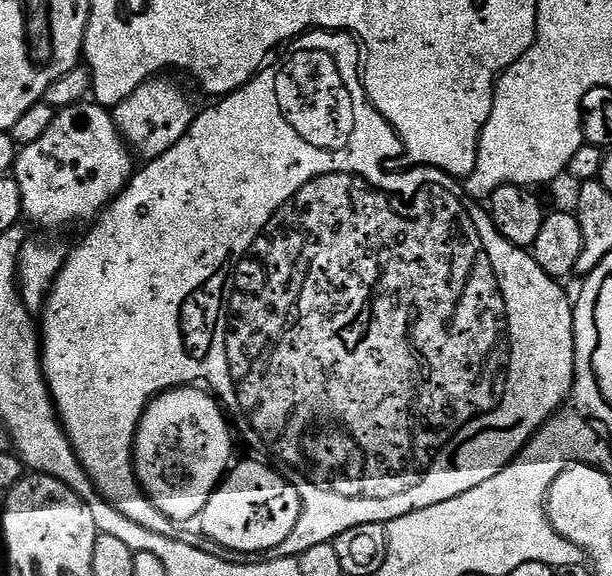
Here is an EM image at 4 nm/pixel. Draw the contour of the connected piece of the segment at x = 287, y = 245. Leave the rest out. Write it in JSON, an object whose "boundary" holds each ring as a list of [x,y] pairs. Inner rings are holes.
{"boundary":[[[327,31],[308,32],[286,50],[288,53],[276,65],[268,64],[248,85],[218,98],[212,109],[204,113],[202,110],[187,134],[173,143],[165,155],[154,157],[132,173],[126,189],[99,214],[83,242],[71,254],[66,254],[63,269],[55,276],[55,284],[47,295],[47,304],[41,314],[41,356],[43,376],[51,389],[51,398],[55,400],[55,412],[99,494],[117,507],[125,519],[133,519],[133,523],[145,527],[145,531],[166,537],[177,533],[173,519],[163,515],[139,485],[132,449],[139,420],[147,405],[159,394],[178,386],[208,381],[215,388],[211,388],[214,396],[226,403],[231,397],[232,377],[239,409],[251,432],[250,444],[287,445],[287,450],[281,453],[282,462],[291,467],[289,475],[298,485],[305,512],[303,521],[299,521],[299,529],[295,529],[295,537],[291,537],[287,545],[281,545],[279,557],[296,559],[309,551],[309,547],[317,547],[317,543],[334,542],[335,537],[341,535],[341,531],[349,531],[349,527],[382,525],[418,509],[445,503],[465,491],[473,491],[473,487],[481,487],[481,483],[493,479],[497,471],[515,460],[539,428],[563,408],[563,402],[571,395],[575,383],[575,306],[572,298],[567,298],[556,278],[541,271],[528,250],[517,248],[495,230],[490,212],[484,206],[482,209],[478,200],[467,196],[466,188],[456,178],[440,169],[426,167],[410,167],[404,173],[387,169],[390,161],[404,156],[403,141],[367,100],[367,87],[361,82],[361,49],[358,44],[351,45],[350,40],[350,36],[332,35]],[[293,257],[295,261],[301,259],[299,267],[303,277],[299,283],[291,285],[289,297],[293,295],[293,299],[289,301],[287,297],[285,301],[283,297],[277,303],[273,293],[281,293],[285,279],[291,277]],[[453,311],[479,313],[477,325],[467,327],[467,331],[463,331],[465,327],[453,327],[457,329],[457,339],[463,339],[461,351],[467,349],[463,345],[469,345],[467,365],[447,365],[449,359],[443,359],[441,355],[445,339],[441,335],[445,335],[445,323]]]}

